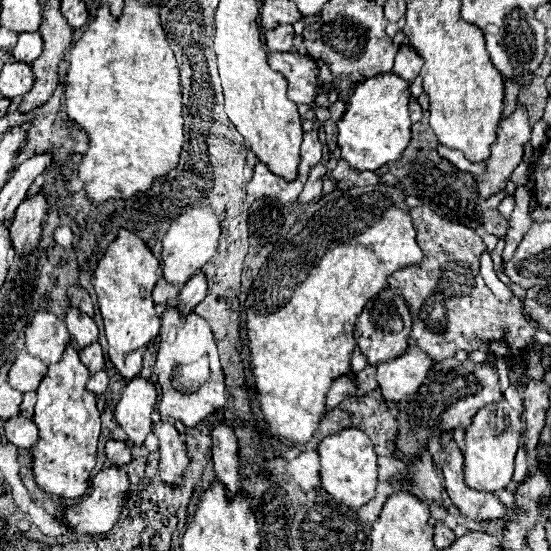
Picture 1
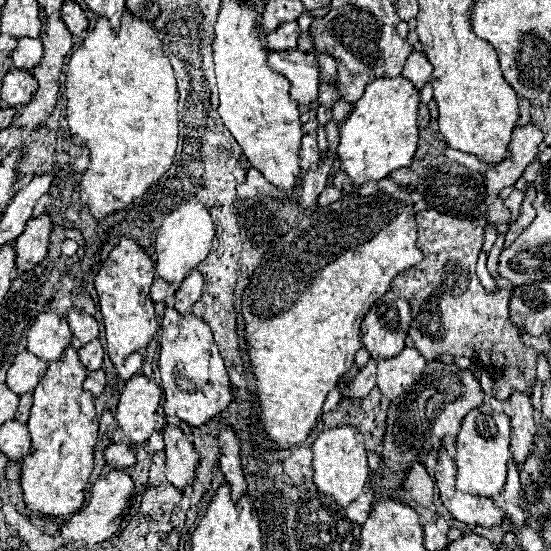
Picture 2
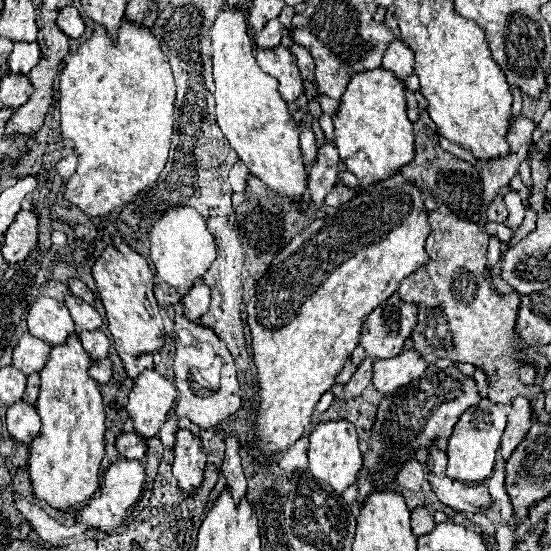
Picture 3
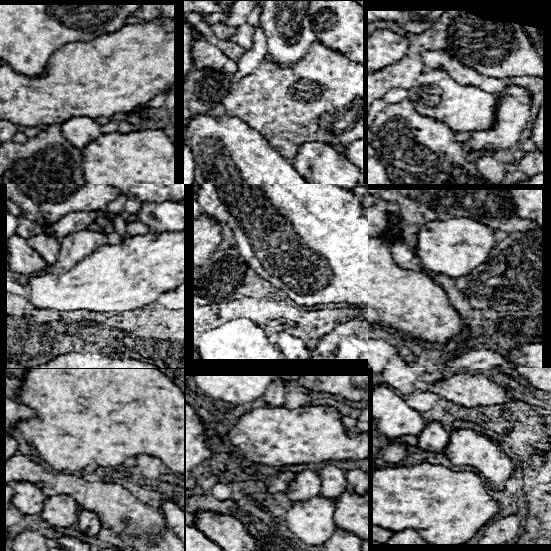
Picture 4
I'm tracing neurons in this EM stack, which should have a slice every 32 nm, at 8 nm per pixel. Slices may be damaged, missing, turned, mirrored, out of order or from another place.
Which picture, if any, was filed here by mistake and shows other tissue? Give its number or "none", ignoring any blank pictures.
none

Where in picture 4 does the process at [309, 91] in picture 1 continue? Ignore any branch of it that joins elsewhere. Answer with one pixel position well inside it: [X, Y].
[74, 248]

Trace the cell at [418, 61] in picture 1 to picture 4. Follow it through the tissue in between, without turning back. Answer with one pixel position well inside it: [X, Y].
[145, 167]

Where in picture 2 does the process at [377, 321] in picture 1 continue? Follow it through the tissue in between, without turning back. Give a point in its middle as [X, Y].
[384, 330]

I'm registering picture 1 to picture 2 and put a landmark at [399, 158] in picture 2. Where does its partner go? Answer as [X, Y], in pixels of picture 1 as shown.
[393, 152]

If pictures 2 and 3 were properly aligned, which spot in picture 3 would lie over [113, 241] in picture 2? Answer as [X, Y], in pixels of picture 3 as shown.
[107, 238]

